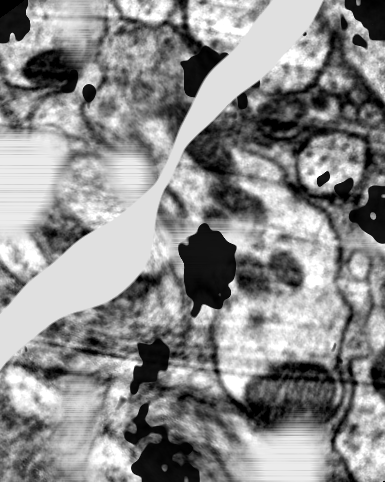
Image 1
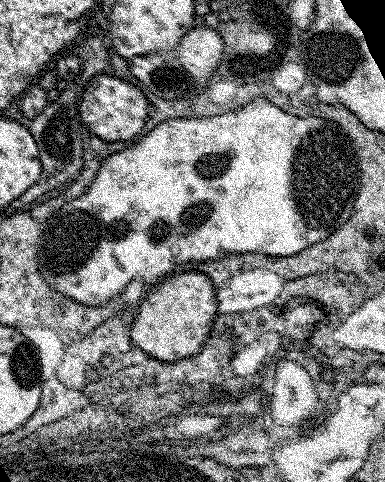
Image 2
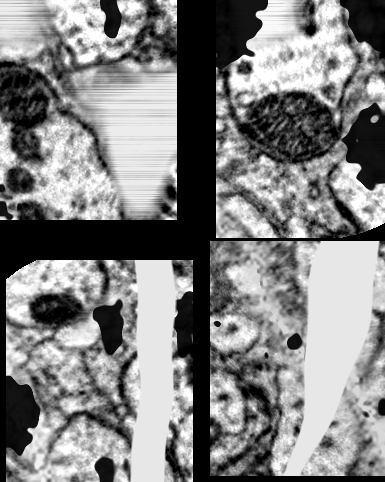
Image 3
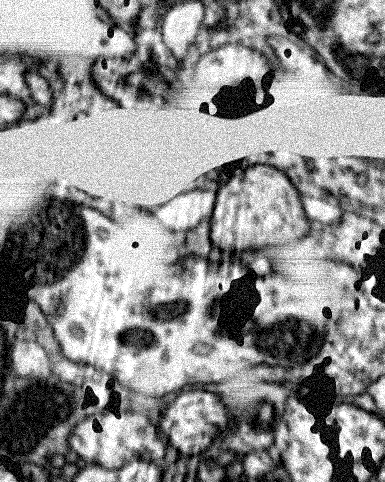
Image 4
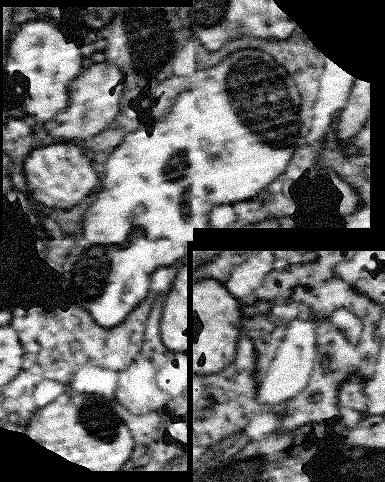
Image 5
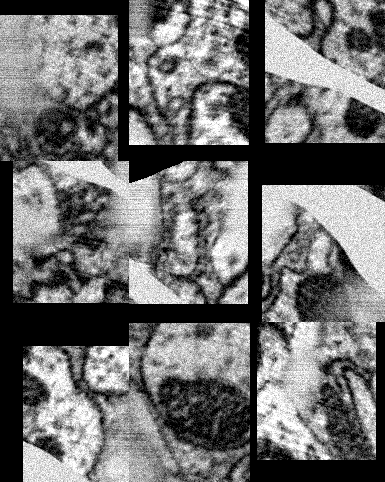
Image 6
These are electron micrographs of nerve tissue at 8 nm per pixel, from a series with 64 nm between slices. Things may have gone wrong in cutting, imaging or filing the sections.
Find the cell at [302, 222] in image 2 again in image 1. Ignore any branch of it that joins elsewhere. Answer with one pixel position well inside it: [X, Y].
[265, 255]

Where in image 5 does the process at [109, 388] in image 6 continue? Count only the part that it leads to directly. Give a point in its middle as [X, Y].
[59, 176]

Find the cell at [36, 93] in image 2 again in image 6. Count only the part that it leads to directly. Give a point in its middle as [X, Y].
[113, 110]

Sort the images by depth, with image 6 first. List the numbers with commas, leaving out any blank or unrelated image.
6, 1, 5, 4, 3, 2

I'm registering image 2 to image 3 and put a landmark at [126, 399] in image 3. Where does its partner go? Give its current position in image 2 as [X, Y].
[109, 295]

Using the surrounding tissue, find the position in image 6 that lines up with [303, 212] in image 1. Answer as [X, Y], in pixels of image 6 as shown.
[79, 403]

